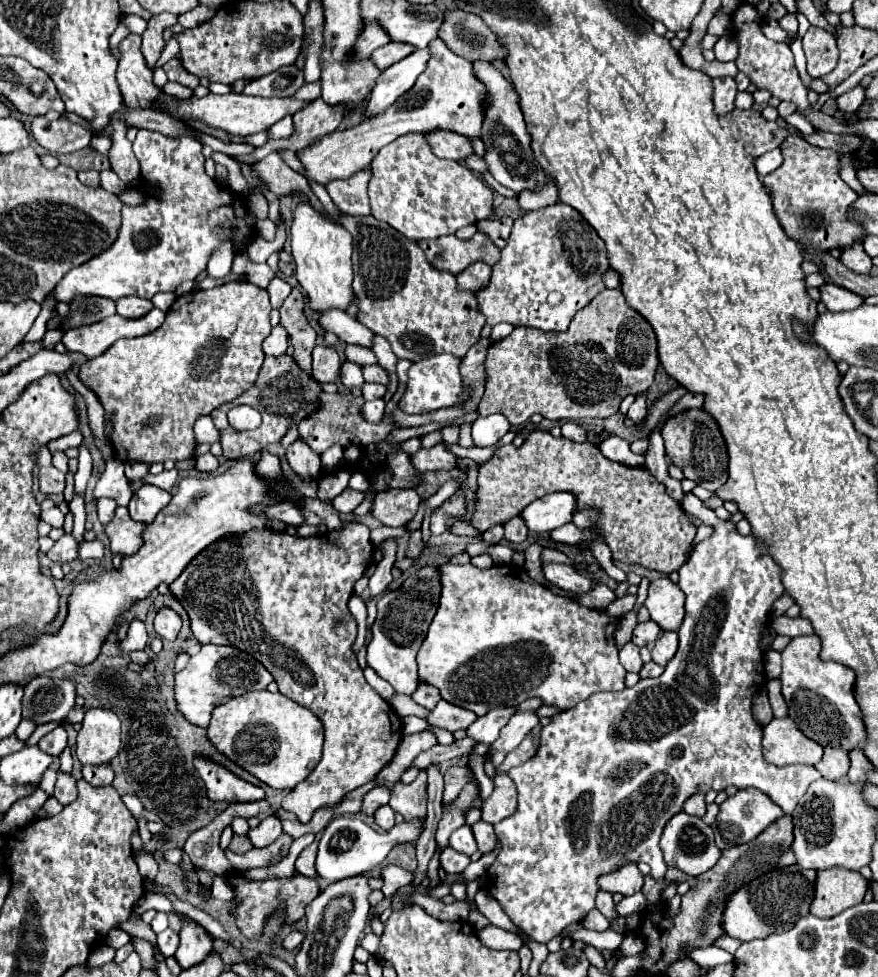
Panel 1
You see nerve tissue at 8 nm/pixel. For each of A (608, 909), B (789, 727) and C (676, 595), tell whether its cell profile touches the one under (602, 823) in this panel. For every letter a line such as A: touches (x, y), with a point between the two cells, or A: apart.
A: touches (595, 898)
B: touches (775, 764)
C: touches (684, 605)

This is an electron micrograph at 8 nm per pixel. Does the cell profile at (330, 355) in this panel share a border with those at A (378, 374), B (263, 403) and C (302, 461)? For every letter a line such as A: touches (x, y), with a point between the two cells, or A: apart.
A: apart
B: touches (315, 378)
C: apart

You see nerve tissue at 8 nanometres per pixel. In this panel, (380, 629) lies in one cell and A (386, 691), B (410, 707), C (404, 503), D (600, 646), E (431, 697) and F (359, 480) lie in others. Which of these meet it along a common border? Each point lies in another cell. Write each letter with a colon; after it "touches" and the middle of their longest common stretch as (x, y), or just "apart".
A: touches (382, 678)
B: touches (403, 693)
C: apart
D: touches (429, 624)
E: touches (415, 690)
F: apart

